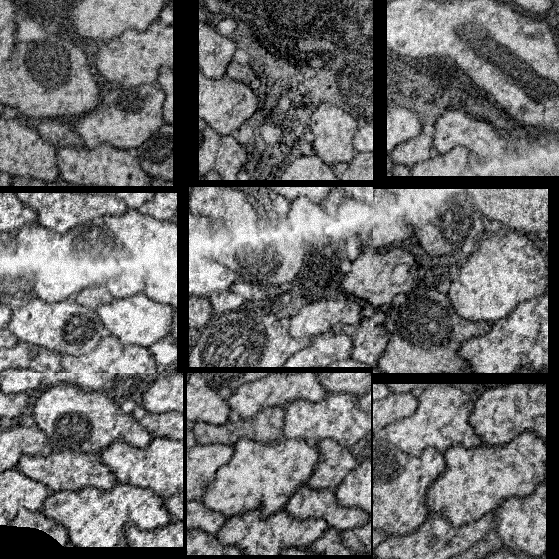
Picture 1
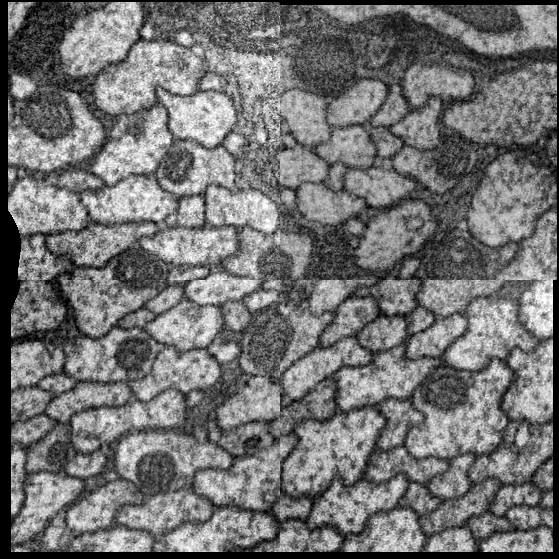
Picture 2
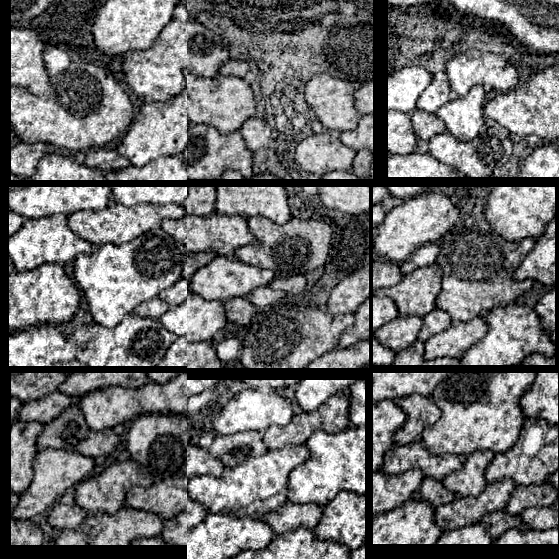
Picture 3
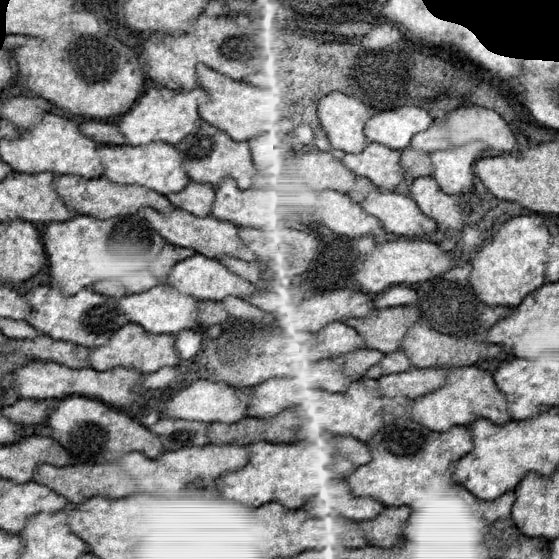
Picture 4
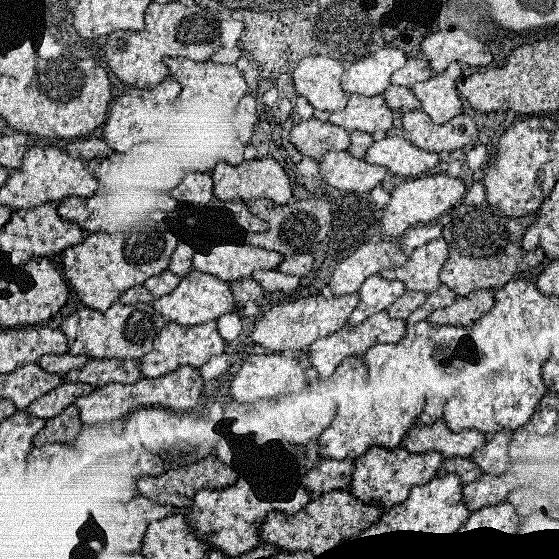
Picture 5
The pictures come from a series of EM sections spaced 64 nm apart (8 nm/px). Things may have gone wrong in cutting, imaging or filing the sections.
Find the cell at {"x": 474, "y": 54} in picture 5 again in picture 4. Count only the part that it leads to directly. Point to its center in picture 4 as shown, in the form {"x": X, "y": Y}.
{"x": 466, "y": 124}

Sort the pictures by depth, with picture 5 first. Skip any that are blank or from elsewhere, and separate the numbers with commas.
5, 4, 3, 2, 1

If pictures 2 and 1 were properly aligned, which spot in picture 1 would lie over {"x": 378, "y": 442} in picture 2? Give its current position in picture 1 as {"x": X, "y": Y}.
{"x": 314, "y": 480}

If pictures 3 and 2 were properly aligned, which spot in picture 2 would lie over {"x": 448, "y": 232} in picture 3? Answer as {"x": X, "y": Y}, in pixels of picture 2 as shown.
{"x": 434, "y": 241}

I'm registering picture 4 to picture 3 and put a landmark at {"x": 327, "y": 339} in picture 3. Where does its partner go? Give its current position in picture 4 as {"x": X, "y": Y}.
{"x": 285, "y": 362}

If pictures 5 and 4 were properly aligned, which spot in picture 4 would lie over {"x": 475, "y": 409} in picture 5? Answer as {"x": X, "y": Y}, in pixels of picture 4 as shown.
{"x": 386, "y": 480}

